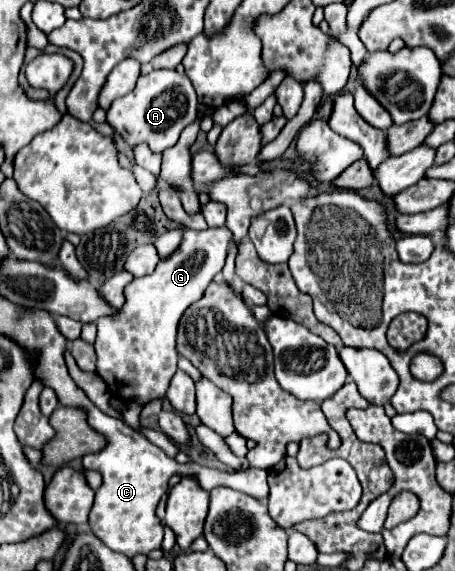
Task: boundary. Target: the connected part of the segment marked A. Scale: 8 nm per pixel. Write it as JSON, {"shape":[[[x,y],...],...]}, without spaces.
{"shape":[[[166,69],[152,71],[138,77],[134,91],[112,101],[110,109],[106,111],[106,121],[130,149],[136,143],[148,143],[150,151],[162,153],[164,149],[176,145],[176,139],[180,139],[184,127],[196,119],[196,101],[194,87],[186,75]]]}

